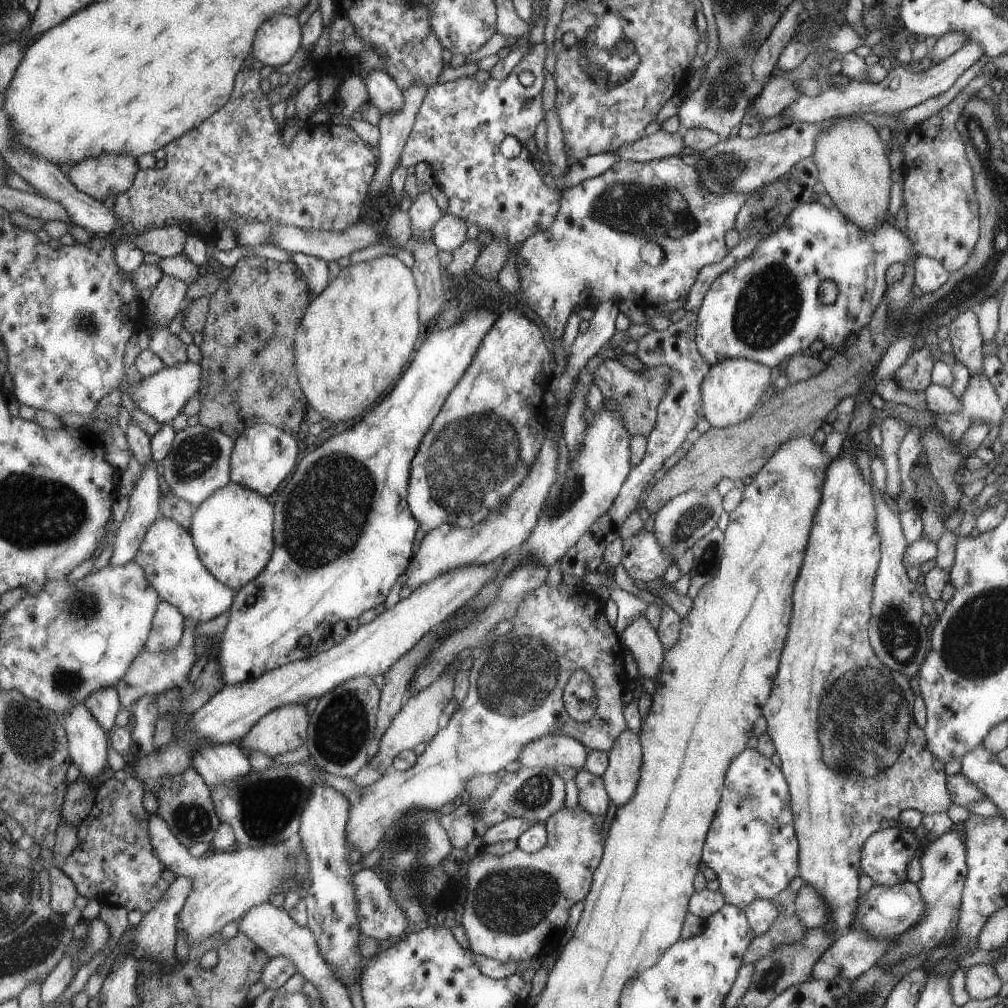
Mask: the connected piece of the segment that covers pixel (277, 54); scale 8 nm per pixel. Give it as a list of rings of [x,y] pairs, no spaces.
[[[273,16],[256,30],[251,60],[277,70],[286,64],[300,46],[299,17]]]

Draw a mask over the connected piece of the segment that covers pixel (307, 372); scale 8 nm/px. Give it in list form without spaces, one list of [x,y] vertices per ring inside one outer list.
[[[395,255],[379,256],[379,258],[373,258],[373,260],[367,260],[367,262],[350,264],[345,268],[341,268],[337,277],[333,278],[316,298],[311,299],[308,307],[305,308],[304,317],[301,320],[300,328],[297,328],[296,335],[297,378],[299,378],[301,392],[307,398],[309,406],[318,412],[321,418],[331,422],[331,424],[346,422],[356,416],[361,416],[361,412],[367,410],[385,392],[385,388],[399,378],[399,374],[403,372],[403,366],[409,362],[409,358],[413,354],[413,348],[415,348],[415,338],[419,336],[419,330],[417,330],[419,328],[419,324],[417,324],[417,312],[419,311],[417,307],[417,288],[415,288],[416,284],[413,284],[414,277],[411,276],[411,272],[412,270],[409,270],[407,266],[403,266],[403,262],[399,258],[395,258]]]

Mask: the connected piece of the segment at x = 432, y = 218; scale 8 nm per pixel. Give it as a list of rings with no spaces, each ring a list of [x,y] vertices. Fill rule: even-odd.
[[[428,191],[423,192],[410,200],[405,212],[409,216],[411,236],[417,236],[421,240],[431,240],[431,228],[442,216],[441,210],[437,208],[431,194]]]

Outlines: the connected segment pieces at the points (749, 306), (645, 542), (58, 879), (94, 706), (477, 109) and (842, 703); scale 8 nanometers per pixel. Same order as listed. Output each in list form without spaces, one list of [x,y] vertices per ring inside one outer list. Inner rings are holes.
[[[818,201],[799,204],[782,226],[757,242],[750,256],[735,262],[735,266],[711,282],[696,317],[697,352],[709,366],[729,358],[743,358],[776,369],[786,356],[806,352],[814,340],[819,339],[825,347],[842,351],[849,345],[847,336],[857,336],[857,332],[872,320],[877,304],[884,299],[887,288],[884,277],[888,268],[897,262],[907,264],[907,260],[916,255],[908,237],[887,222],[865,232],[835,207],[825,208]],[[824,280],[836,285],[837,295],[831,304],[817,301],[817,288]]]
[[[639,530],[631,538],[622,540],[620,564],[633,581],[650,582],[661,578],[671,556],[661,550],[653,531]]]
[[[48,865],[48,874],[51,886],[49,908],[65,916],[75,908],[75,900],[79,896],[78,888],[61,867]]]
[[[114,686],[111,688],[103,688],[93,692],[87,700],[85,700],[87,708],[91,710],[91,714],[95,716],[95,720],[99,722],[99,726],[103,726],[103,730],[112,732],[113,726],[117,725],[117,716],[122,710],[118,691]]]
[[[543,43],[529,45],[523,58],[501,82],[491,78],[477,82],[473,77],[467,77],[429,86],[413,118],[409,137],[398,161],[398,166],[406,170],[417,162],[427,162],[433,170],[433,181],[449,200],[446,214],[461,218],[467,227],[475,224],[480,232],[489,230],[493,234],[492,238],[503,238],[510,248],[549,228],[555,212],[560,211],[559,190],[551,190],[543,184],[539,172],[531,166],[529,152],[524,146],[525,140],[531,138],[539,120],[544,119],[543,102],[539,94],[544,84],[545,54],[546,46]],[[524,71],[533,75],[533,82],[527,87],[521,86],[517,80],[519,74]],[[507,136],[512,136],[521,145],[521,152],[515,158],[507,159],[499,153],[499,144]]]
[[[844,436],[843,454],[839,454],[829,462],[825,472],[824,487],[821,488],[820,507],[817,508],[812,530],[809,532],[807,548],[805,548],[805,568],[801,568],[801,576],[797,576],[797,592],[793,592],[793,624],[789,624],[789,640],[785,640],[785,652],[781,652],[781,672],[777,672],[773,680],[773,696],[769,696],[769,704],[765,704],[766,734],[773,742],[775,753],[779,757],[779,769],[787,778],[788,790],[792,798],[792,817],[797,840],[800,841],[800,864],[797,876],[804,884],[809,884],[827,906],[827,922],[824,927],[837,937],[848,930],[855,920],[857,904],[860,903],[858,878],[860,871],[860,852],[865,840],[877,830],[896,826],[900,813],[904,809],[914,809],[921,814],[946,813],[951,806],[947,774],[944,764],[939,762],[927,748],[924,730],[912,721],[911,707],[914,696],[909,687],[909,677],[896,672],[881,663],[872,650],[868,640],[868,621],[871,619],[872,585],[880,563],[880,536],[876,531],[876,510],[873,508],[871,488],[865,484],[851,454],[851,438]]]

